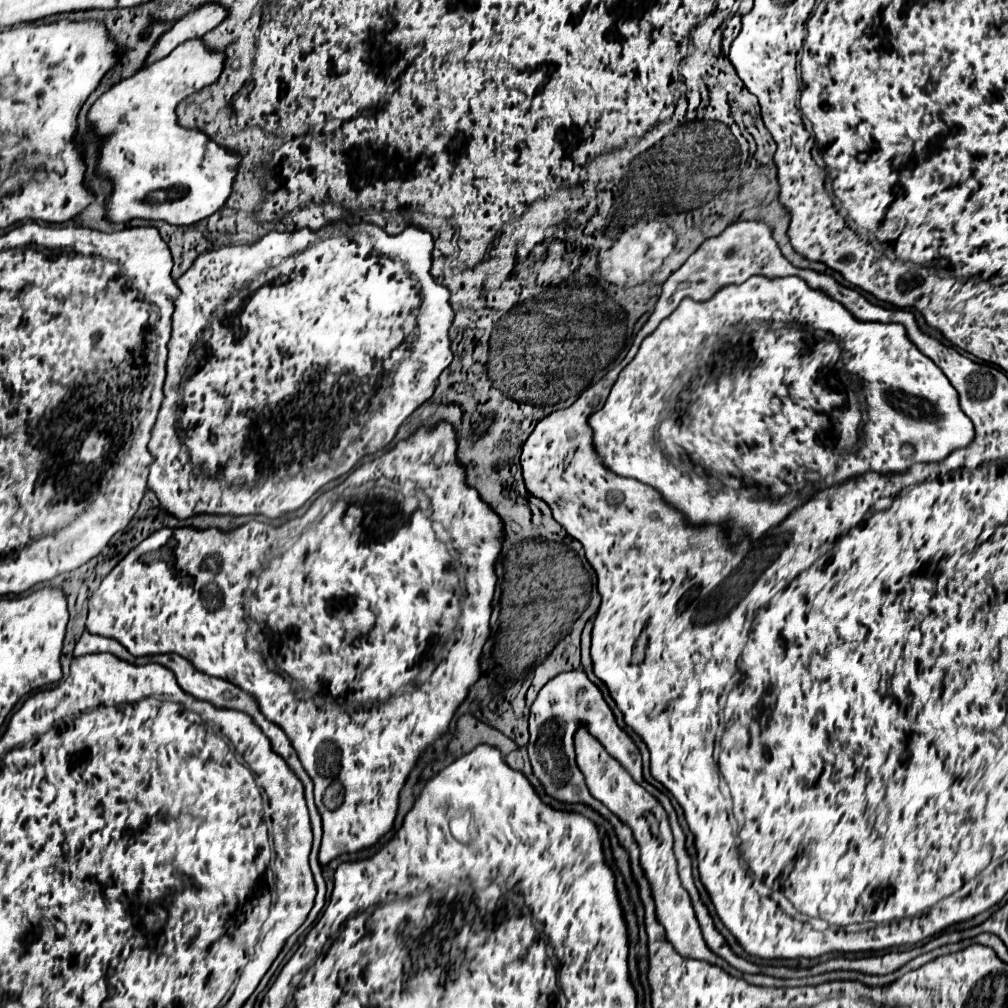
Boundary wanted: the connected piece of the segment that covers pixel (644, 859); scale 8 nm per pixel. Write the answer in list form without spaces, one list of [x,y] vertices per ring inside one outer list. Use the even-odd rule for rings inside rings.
[[[580,728],[576,732],[576,762],[578,762],[578,768],[584,774],[584,780],[586,780],[586,786],[590,790],[590,794],[596,800],[600,800],[614,816],[618,816],[624,824],[628,824],[632,828],[634,840],[640,848],[640,864],[642,864],[644,874],[650,882],[650,892],[652,892],[652,898],[656,902],[656,918],[664,926],[666,938],[676,948],[676,952],[684,958],[704,960],[708,964],[720,966],[728,974],[732,974],[736,978],[742,978],[748,984],[756,984],[756,977],[760,974],[744,974],[744,972],[732,968],[726,960],[722,960],[720,956],[710,952],[710,948],[706,946],[706,942],[702,938],[702,932],[700,932],[700,926],[698,926],[698,920],[696,920],[694,910],[692,910],[690,896],[682,888],[678,872],[676,872],[676,858],[674,858],[674,852],[672,852],[670,824],[668,824],[668,816],[666,816],[664,808],[660,808],[658,800],[654,800],[654,796],[648,794],[640,784],[636,784],[632,780],[632,776],[584,728]]]

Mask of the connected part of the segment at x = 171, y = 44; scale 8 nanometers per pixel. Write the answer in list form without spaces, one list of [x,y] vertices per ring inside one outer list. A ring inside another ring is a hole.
[[[208,2],[202,8],[196,8],[194,12],[186,14],[184,18],[180,18],[174,28],[170,28],[156,44],[156,48],[152,48],[146,66],[168,56],[178,44],[190,40],[190,38],[202,38],[206,32],[210,32],[212,28],[216,28],[224,18],[228,16],[228,8]]]

